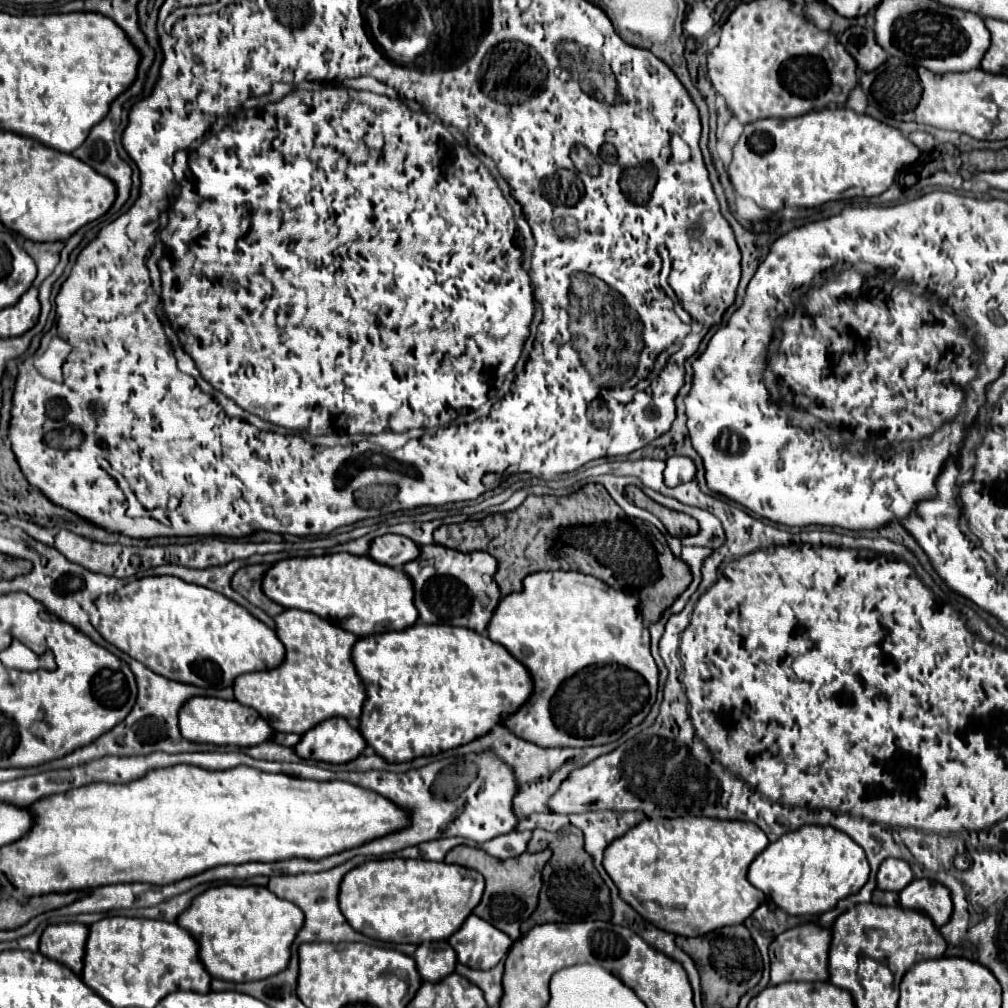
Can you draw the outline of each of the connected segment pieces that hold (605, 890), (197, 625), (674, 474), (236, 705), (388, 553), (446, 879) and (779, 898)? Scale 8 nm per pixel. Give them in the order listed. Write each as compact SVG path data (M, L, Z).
M569 825L559 829L557 833L549 833L545 829L535 829L529 841L527 851L543 851L551 849L553 855L543 869L543 887L539 895L539 905L533 915L521 923L521 931L527 933L531 927L541 923L555 921L583 921L583 919L601 919L611 921L611 899L609 887L603 883L601 875L593 867L593 859L583 849L583 835L577 827Z
M143 577L125 583L121 591L103 595L95 601L91 609L91 623L105 641L141 661L153 673L203 689L233 687L233 681L239 675L277 669L277 665L281 665L285 659L285 645L277 637L277 633L263 621L253 617L245 607L233 603L217 591L185 583L177 577Z
M669 457L663 477L665 477L663 481L665 481L667 487L677 487L679 483L693 481L695 465L689 457Z
M193 697L179 713L181 735L193 743L213 743L213 745L235 745L235 747L255 747L271 741L275 731L265 719L257 715L255 709L241 705L239 701L225 701L215 697Z
M383 535L383 537L377 537L371 545L371 551L369 551L369 557L379 561L379 563L385 563L389 567L403 567L405 563L417 559L419 555L419 545L403 535Z
M381 859L351 869L339 887L339 907L353 929L371 939L413 943L449 939L483 895L477 871L425 859Z
M805 825L769 843L767 849L755 857L747 873L749 883L789 915L821 915L833 909L837 901L857 893L867 883L867 877L869 863L865 851L861 851L849 835L821 825Z

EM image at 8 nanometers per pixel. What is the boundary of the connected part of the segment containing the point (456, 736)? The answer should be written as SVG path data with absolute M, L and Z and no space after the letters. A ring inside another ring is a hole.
M413 625L405 631L369 635L353 647L353 663L365 681L367 699L361 713L361 733L389 763L405 763L425 755L457 749L489 733L507 715L519 711L533 693L533 679L503 645L467 627L451 625Z

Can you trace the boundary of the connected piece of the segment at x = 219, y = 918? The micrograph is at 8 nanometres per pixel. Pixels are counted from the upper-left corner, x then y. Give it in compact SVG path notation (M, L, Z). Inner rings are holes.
M219 885L195 897L175 923L197 939L199 959L211 977L243 983L265 979L287 967L289 947L303 925L303 913L293 903L277 899L267 887Z

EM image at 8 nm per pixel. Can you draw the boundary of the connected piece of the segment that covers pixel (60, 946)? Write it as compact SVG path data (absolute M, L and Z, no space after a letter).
M59 923L49 925L39 941L39 953L65 963L73 973L81 973L83 955L85 955L87 927L81 923Z

